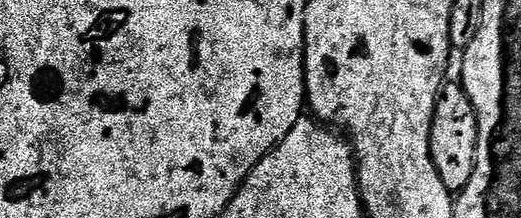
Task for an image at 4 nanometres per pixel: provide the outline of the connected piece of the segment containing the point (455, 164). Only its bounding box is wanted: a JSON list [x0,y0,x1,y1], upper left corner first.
[431,84,479,195]

